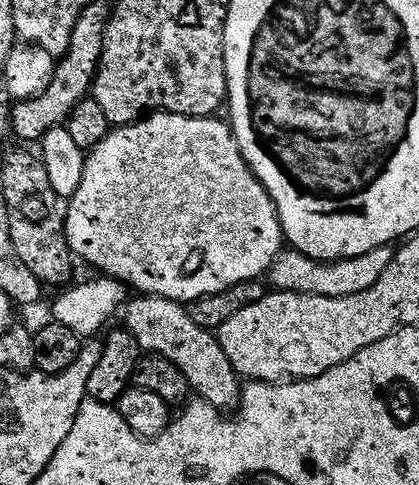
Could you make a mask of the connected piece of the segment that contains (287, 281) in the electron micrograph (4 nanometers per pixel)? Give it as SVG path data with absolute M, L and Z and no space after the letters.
M383 244L374 250L366 250L366 254L354 254L341 260L315 260L295 250L281 250L268 268L266 280L273 289L282 292L305 292L323 296L358 294L358 290L366 290L374 286L374 282L378 282L378 274L382 274L382 270L390 266L392 253L393 249Z

